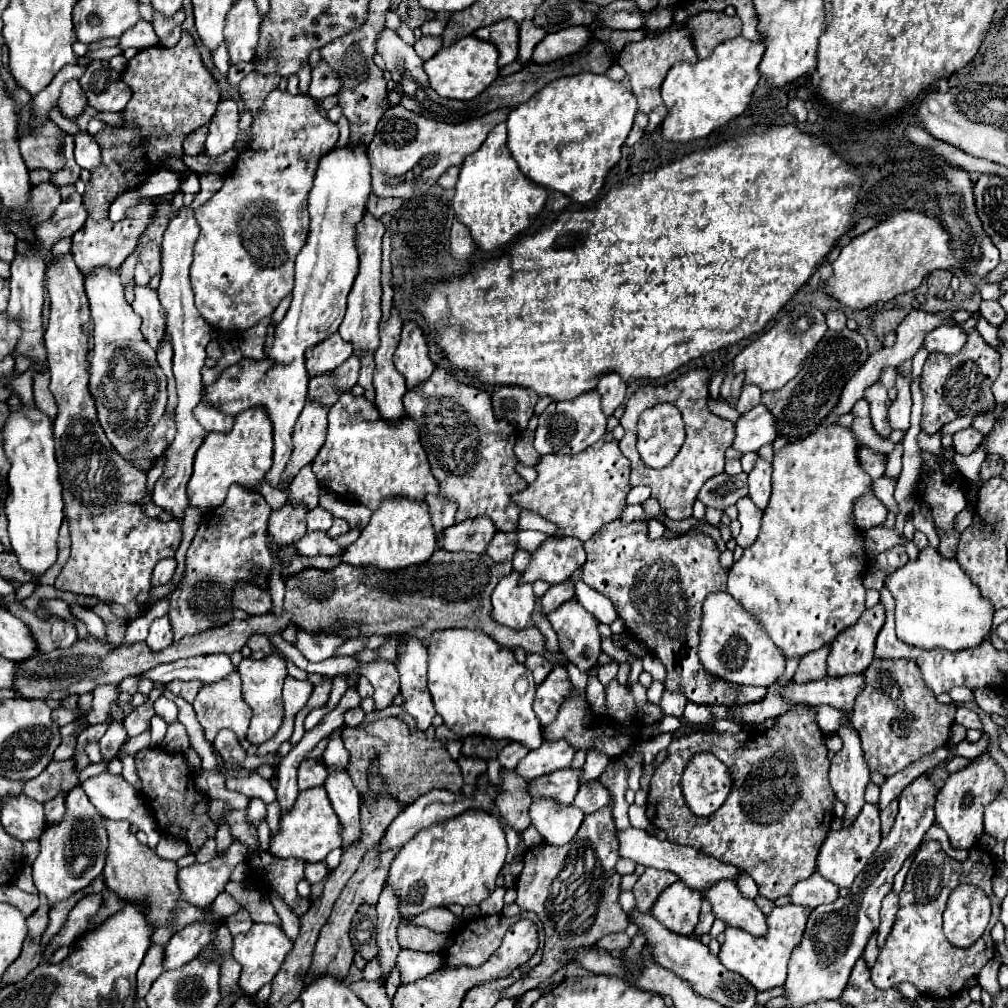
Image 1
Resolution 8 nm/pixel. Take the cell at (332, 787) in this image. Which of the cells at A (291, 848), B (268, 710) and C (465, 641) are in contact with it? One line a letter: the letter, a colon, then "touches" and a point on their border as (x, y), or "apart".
A: touches (335, 813)
B: apart
C: apart

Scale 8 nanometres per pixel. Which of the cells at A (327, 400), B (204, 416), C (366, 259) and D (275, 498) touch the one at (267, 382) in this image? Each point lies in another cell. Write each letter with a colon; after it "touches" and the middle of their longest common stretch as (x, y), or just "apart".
A: touches (307, 389)
B: touches (218, 409)
C: touches (356, 273)
D: touches (270, 484)

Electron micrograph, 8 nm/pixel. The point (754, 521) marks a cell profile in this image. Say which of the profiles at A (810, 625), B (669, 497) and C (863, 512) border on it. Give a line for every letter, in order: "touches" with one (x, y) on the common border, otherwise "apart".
A: touches (758, 531)
B: apart
C: apart

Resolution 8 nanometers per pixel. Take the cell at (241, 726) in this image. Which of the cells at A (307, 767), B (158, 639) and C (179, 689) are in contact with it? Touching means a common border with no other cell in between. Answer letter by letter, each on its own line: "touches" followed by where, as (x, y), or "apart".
A: apart
B: apart
C: touches (197, 694)

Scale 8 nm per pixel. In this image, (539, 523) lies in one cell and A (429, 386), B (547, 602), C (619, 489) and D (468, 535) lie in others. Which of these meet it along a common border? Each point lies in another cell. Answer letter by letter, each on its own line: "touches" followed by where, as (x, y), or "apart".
A: touches (518, 519)
B: apart
C: touches (543, 517)
D: apart

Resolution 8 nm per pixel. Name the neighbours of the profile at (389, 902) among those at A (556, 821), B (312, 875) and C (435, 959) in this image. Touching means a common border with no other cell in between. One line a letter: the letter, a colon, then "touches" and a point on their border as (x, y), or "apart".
A: apart
B: apart
C: touches (397, 955)

